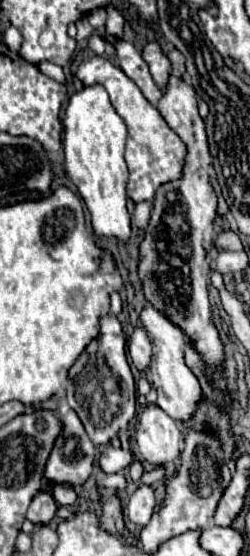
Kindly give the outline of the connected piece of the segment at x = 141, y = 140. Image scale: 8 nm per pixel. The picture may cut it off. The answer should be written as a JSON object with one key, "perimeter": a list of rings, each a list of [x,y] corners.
{"perimeter":[[[94,56],[78,66],[76,76],[78,76],[78,80],[82,80],[82,84],[98,82],[106,88],[114,110],[122,116],[122,120],[126,122],[126,128],[128,128],[128,138],[126,138],[126,164],[128,164],[128,172],[130,172],[130,180],[128,180],[128,188],[126,188],[128,198],[134,204],[146,202],[146,200],[152,202],[154,194],[158,192],[158,188],[164,182],[182,178],[184,164],[186,164],[186,144],[166,124],[166,120],[158,112],[158,108],[154,108],[142,96],[140,88],[136,88],[136,84],[132,80],[128,80],[128,76],[118,66],[114,66],[110,60],[102,58],[102,56]]]}

